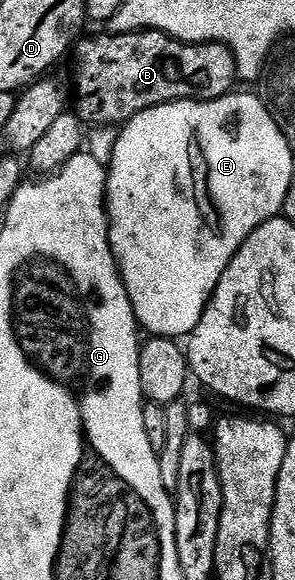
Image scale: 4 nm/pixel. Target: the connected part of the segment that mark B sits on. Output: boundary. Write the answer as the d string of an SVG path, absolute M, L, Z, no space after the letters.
M142 29L140 33L115 33L102 31L98 37L89 37L78 40L75 45L77 53L77 66L73 69L73 85L77 88L77 106L75 112L82 126L89 125L114 125L120 126L122 123L132 119L135 114L142 113L145 109L150 109L156 105L166 105L169 101L210 101L225 97L234 88L233 81L238 80L237 64L233 58L233 53L225 45L210 43L208 45L190 45L184 41L176 41L174 37L169 37L166 33L160 33L154 29Z

